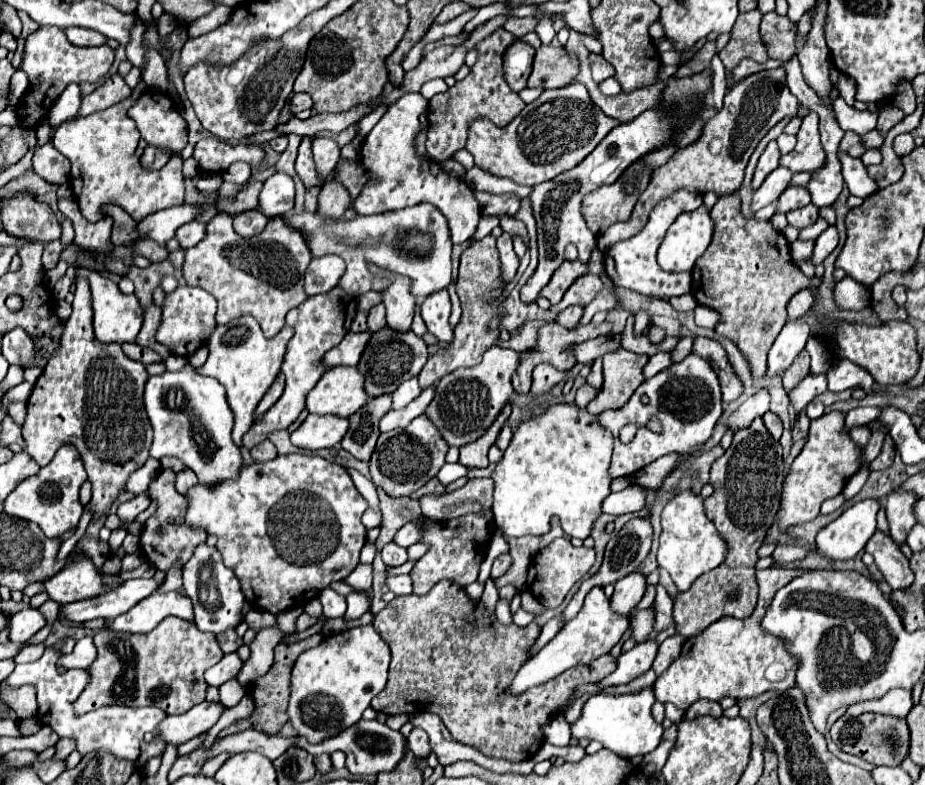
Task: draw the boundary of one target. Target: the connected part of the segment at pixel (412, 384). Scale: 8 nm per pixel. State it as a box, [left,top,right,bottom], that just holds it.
[392,378,420,410]

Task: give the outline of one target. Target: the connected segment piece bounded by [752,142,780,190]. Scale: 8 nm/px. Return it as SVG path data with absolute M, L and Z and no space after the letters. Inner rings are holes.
M770 142L766 146L766 150L762 152L760 160L758 160L758 166L756 166L756 172L754 172L754 178L752 178L752 190L760 188L762 182L766 180L766 176L778 168L778 160L780 160L780 152L778 152L778 146L776 142Z

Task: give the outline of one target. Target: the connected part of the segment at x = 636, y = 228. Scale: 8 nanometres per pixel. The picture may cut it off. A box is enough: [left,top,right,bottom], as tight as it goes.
[598,68,798,250]

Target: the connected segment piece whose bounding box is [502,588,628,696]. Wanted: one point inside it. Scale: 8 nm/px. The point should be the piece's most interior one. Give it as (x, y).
(595, 631)

